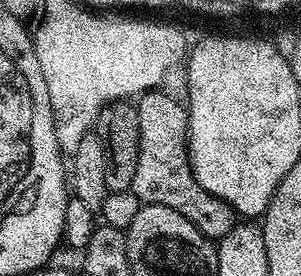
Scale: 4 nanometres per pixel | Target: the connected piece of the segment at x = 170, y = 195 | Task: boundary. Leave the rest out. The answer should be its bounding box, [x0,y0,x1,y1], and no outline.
[130,90,237,242]

